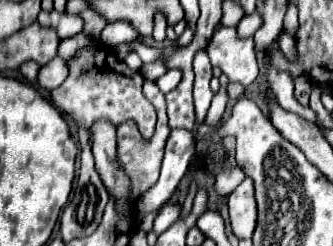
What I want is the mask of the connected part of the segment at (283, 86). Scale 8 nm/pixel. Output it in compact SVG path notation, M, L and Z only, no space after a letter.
M278 42L272 44L272 48L268 50L266 54L266 72L268 72L268 80L270 80L270 88L274 90L276 98L278 98L278 104L286 110L286 112L296 112L300 114L302 118L306 118L308 122L314 122L316 124L316 114L310 110L310 108L304 108L296 102L294 98L294 82L292 78L286 74L286 72L278 72L276 68L272 68L270 64L270 54L278 50Z

